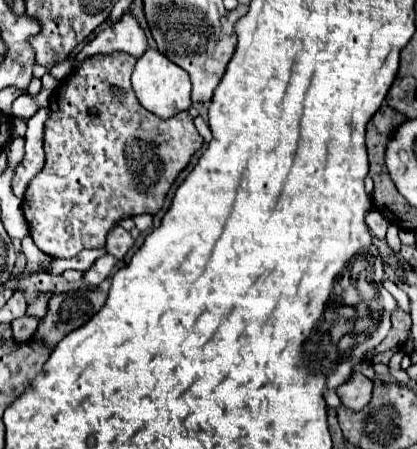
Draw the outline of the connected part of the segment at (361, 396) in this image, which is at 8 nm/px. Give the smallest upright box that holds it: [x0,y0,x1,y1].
[336,373,374,411]

